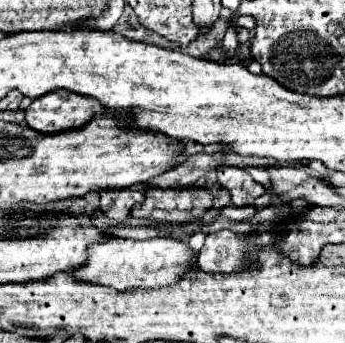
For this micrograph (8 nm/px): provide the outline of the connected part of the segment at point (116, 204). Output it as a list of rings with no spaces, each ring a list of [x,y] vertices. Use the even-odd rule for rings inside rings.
[[[130,186],[128,190],[100,190],[100,210],[116,220],[116,222],[124,222],[130,208],[136,202],[144,200],[144,190],[140,190],[138,186]]]

